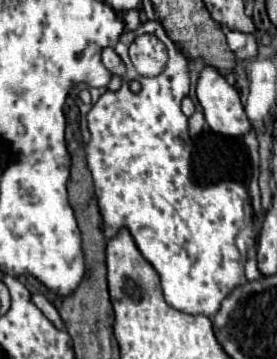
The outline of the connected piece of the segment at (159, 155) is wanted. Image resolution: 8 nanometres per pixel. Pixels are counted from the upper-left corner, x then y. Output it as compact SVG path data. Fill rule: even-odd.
M145 22L139 30L125 32L115 46L115 52L127 66L123 74L123 86L117 92L105 92L87 114L87 124L91 140L85 148L87 166L93 176L95 196L103 216L105 236L111 240L119 234L121 226L127 228L141 250L143 258L157 270L161 278L161 288L165 300L175 310L185 314L203 314L213 318L221 308L221 302L241 284L245 284L245 262L249 250L255 246L253 230L253 206L247 194L247 188L233 180L221 180L215 184L199 184L191 174L191 150L193 142L187 130L187 116L181 112L181 100L189 94L189 70L185 54L175 46L159 22ZM141 34L157 36L169 52L167 66L161 74L147 78L135 72L135 66L129 60L129 46ZM129 82L141 82L141 92L133 94Z

